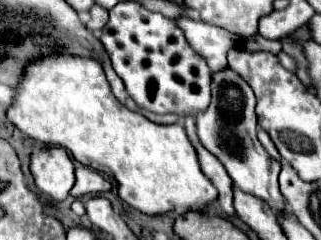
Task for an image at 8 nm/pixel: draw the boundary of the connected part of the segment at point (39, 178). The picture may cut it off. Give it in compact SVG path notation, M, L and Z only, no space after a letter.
M46 146L30 156L30 172L40 192L64 200L74 186L74 164L64 148Z

